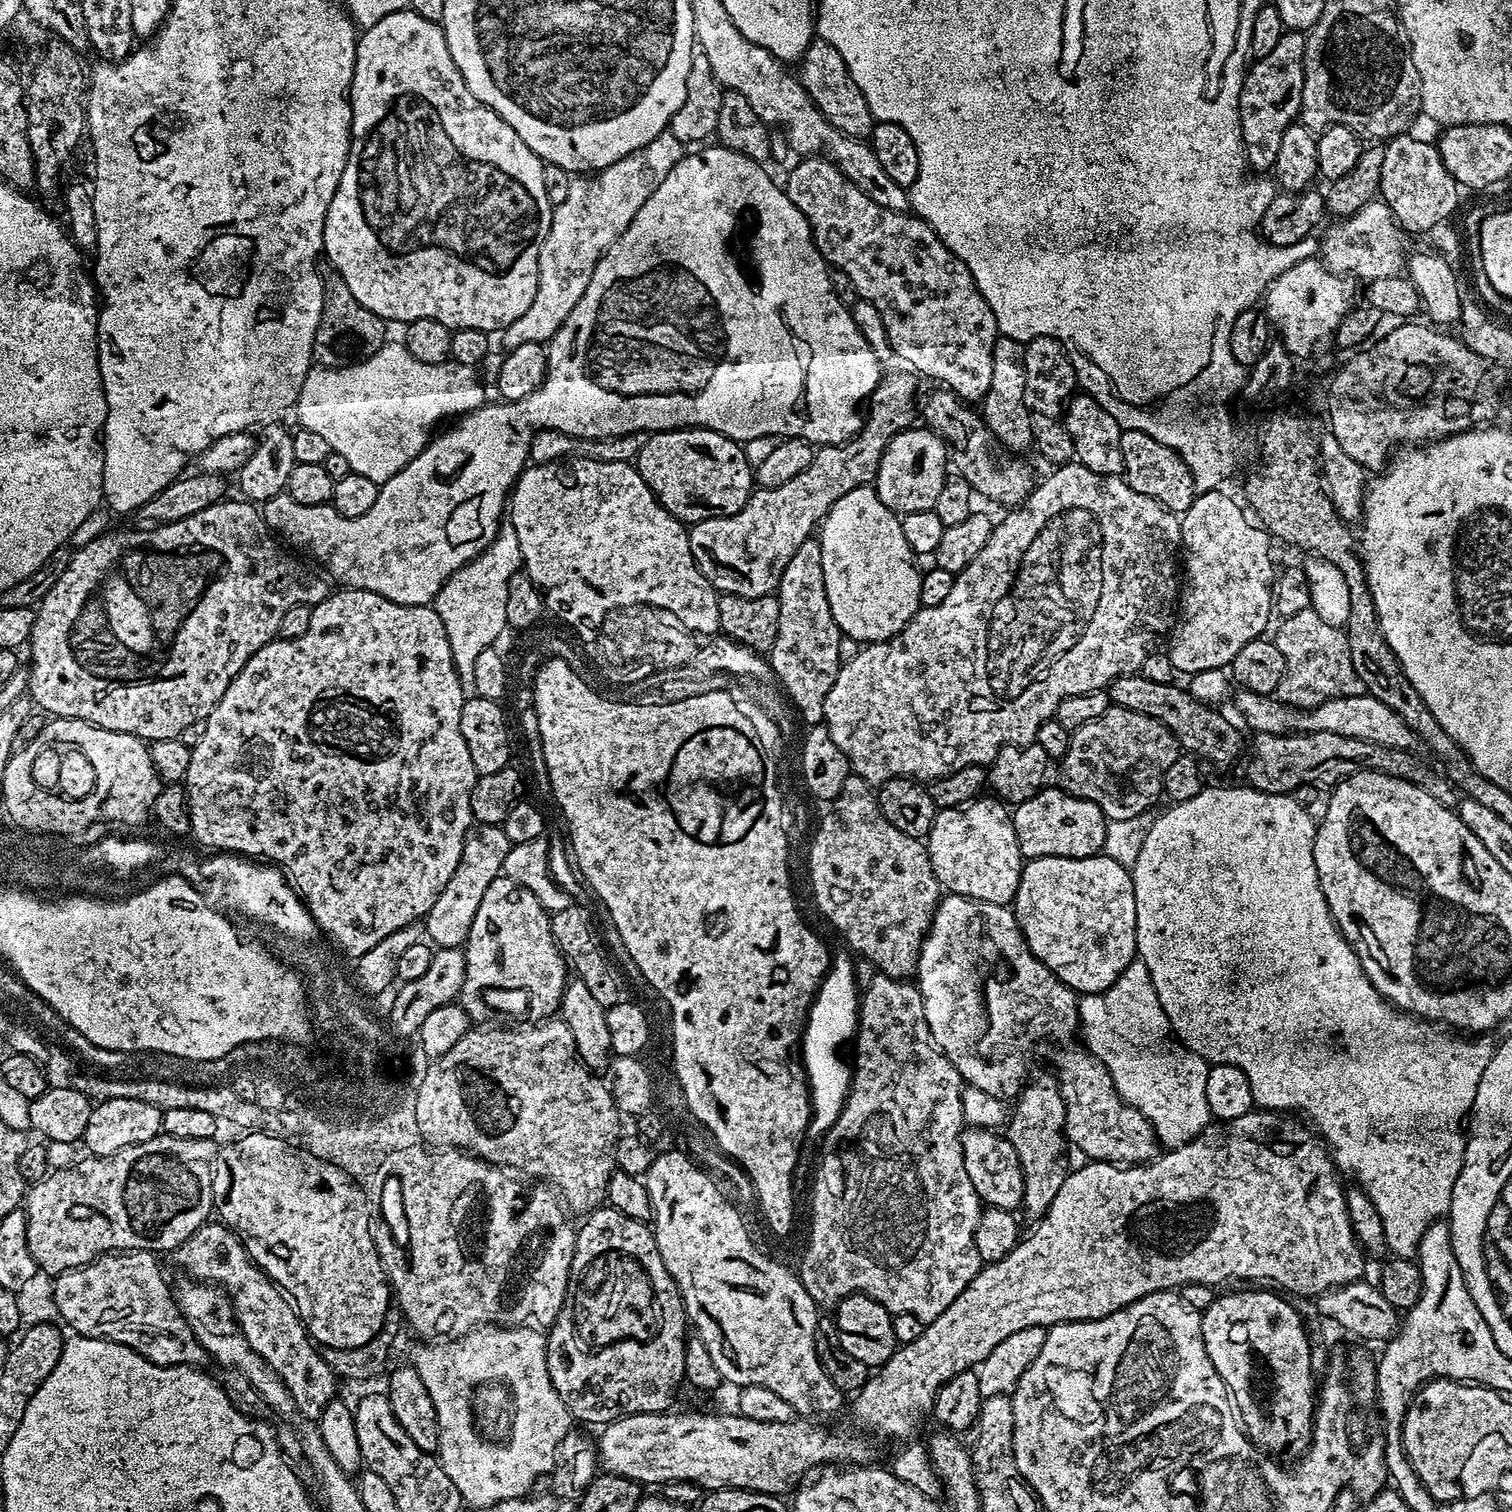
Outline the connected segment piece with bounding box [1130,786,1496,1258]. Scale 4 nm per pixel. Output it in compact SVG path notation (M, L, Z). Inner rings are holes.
M1206 786L1194 794L1194 798L1186 798L1186 802L1168 806L1160 817L1151 821L1141 853L1130 868L1136 903L1138 958L1146 970L1150 970L1150 982L1158 994L1158 1002L1162 1002L1171 1035L1184 1047L1208 1061L1209 1065L1238 1066L1238 1070L1246 1074L1246 1082L1250 1082L1252 1102L1257 1109L1295 1114L1307 1121L1328 1145L1337 1172L1345 1177L1353 1176L1356 1179L1353 1180L1355 1187L1363 1190L1370 1202L1374 1202L1378 1218L1382 1218L1382 1226L1386 1230L1388 1252L1396 1258L1415 1257L1422 1234L1426 1234L1426 1230L1437 1220L1445 1219L1450 1210L1454 1182L1458 1182L1464 1161L1466 1132L1462 1125L1471 1113L1472 1103L1478 1094L1478 1082L1482 1082L1482 1074L1486 1074L1486 1066L1490 1066L1496 1044L1488 1041L1488 1038L1468 1039L1429 1021L1410 1016L1393 1008L1378 994L1370 978L1366 978L1354 950L1337 928L1330 914L1330 906L1322 894L1318 870L1314 866L1314 838L1318 826L1306 815L1306 810L1298 806L1295 795L1266 794L1251 786L1243 787Z

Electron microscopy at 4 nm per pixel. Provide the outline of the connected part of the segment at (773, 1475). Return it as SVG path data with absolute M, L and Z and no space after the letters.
M639 1412L633 1416L621 1416L620 1419L612 1421L611 1424L603 1425L600 1438L598 1437L599 1467L605 1473L613 1476L625 1476L636 1484L647 1486L647 1484L657 1484L663 1486L677 1480L686 1480L690 1484L697 1484L700 1488L711 1490L714 1488L745 1488L751 1492L765 1492L771 1496L783 1497L784 1492L793 1491L792 1483L799 1478L803 1472L808 1472L811 1468L819 1469L821 1466L832 1466L837 1462L864 1462L868 1456L868 1444L858 1436L847 1436L844 1432L831 1432L828 1428L823 1428L823 1423L813 1422L808 1418L797 1418L791 1420L789 1424L784 1422L754 1422L752 1418L746 1418L739 1414L733 1416L715 1416L712 1412Z

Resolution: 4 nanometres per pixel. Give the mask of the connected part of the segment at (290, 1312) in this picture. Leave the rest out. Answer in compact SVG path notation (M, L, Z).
M219 1222L203 1224L176 1249L174 1259L178 1267L188 1271L185 1273L191 1279L223 1287L232 1299L236 1321L246 1342L250 1342L250 1350L254 1350L254 1354L264 1359L282 1378L294 1398L296 1412L304 1415L305 1421L319 1421L324 1407L337 1399L338 1378L309 1336L291 1299L252 1262L235 1232Z

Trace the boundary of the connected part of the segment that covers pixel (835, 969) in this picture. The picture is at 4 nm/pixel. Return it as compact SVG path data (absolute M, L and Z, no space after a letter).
M843 951L833 955L832 965L817 989L800 1046L805 1077L809 1084L811 1112L806 1133L809 1139L819 1139L832 1128L840 1117L851 1085L851 1069L842 1060L839 1049L847 1039L849 1041L855 1035L856 1021L859 1019L859 999L852 966L853 957L849 951Z

